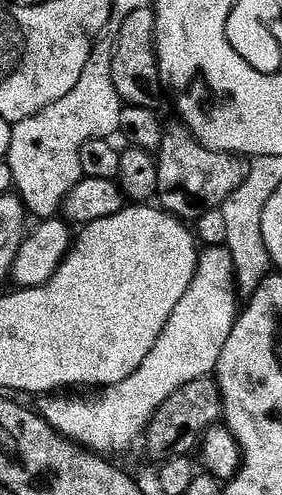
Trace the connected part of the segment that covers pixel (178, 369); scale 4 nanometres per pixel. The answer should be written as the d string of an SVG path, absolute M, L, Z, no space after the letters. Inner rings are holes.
M219 245L220 247L203 248L200 251L200 263L196 267L196 276L194 281L190 281L190 289L186 289L186 293L182 293L182 301L178 301L178 305L174 305L174 313L170 313L170 321L166 321L166 325L162 329L162 333L158 337L158 341L154 345L154 349L150 349L150 353L146 357L146 361L142 361L142 365L134 373L130 373L130 377L126 377L126 381L117 383L114 387L103 388L93 399L56 399L60 397L48 397L43 400L44 409L42 408L42 416L49 425L57 432L57 434L66 440L71 440L76 444L80 444L83 448L95 453L107 453L106 451L124 451L136 438L145 434L148 423L151 422L152 416L155 415L157 408L161 407L167 399L173 395L178 389L182 389L184 385L195 379L209 378L215 372L218 365L218 359L222 354L222 349L226 345L226 337L230 337L230 329L236 324L236 316L238 314L238 303L236 307L236 283L238 284L238 276L236 274L236 262L230 253L227 245Z

